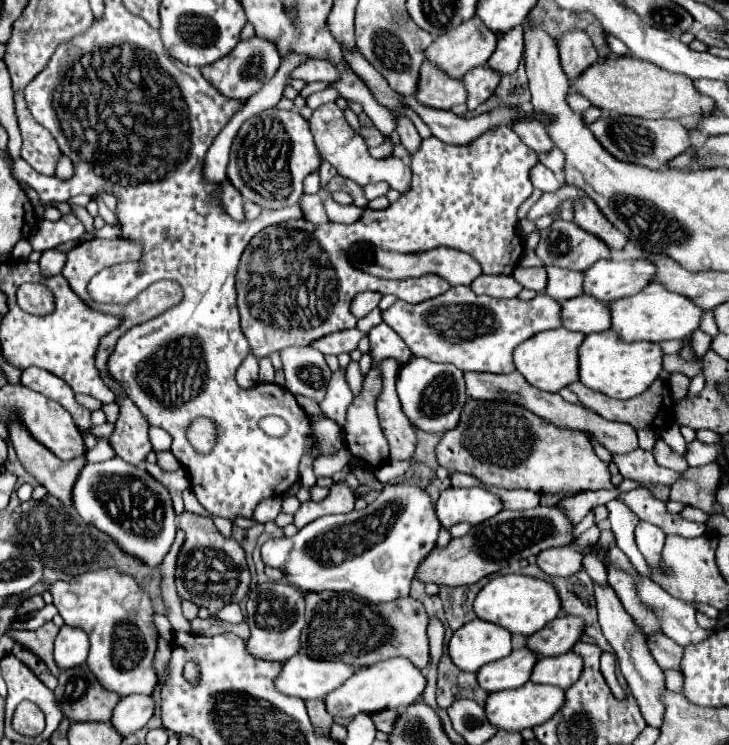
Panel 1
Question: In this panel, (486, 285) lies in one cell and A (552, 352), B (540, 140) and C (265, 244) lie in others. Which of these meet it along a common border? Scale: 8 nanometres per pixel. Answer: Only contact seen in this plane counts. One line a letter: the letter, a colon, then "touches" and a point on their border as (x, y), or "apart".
A: apart
B: apart
C: touches (496, 274)

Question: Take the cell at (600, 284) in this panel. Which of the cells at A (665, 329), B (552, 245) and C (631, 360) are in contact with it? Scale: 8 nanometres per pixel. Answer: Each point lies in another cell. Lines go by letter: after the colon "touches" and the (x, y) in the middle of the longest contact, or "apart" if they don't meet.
A: touches (631, 295)
B: touches (600, 260)
C: apart

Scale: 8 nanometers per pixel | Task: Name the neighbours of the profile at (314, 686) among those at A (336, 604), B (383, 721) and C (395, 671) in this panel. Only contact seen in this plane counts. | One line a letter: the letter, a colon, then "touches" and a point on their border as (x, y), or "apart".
A: touches (328, 660)
B: apart
C: touches (339, 685)

